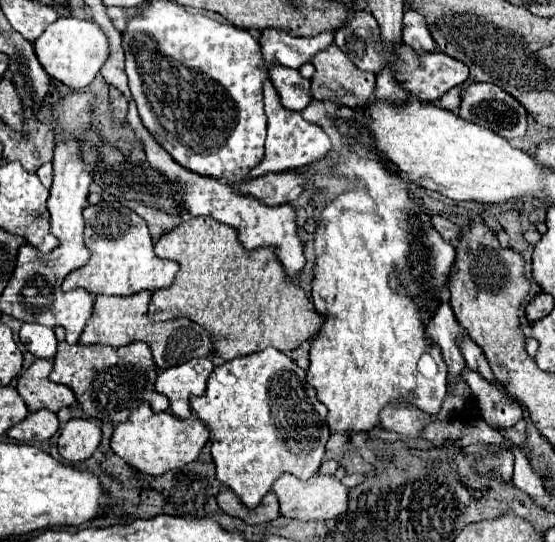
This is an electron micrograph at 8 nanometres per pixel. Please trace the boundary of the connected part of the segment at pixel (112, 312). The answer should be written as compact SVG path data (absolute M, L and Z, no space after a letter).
M141 291L129 297L113 297L113 295L97 295L95 297L95 309L91 319L87 321L85 331L81 333L79 343L91 345L91 343L103 343L121 347L133 341L145 341L149 343L153 351L153 359L157 367L167 369L173 365L181 365L193 357L209 357L213 353L213 337L205 329L201 329L197 323L181 317L171 321L153 321L147 315L147 307L151 301L151 291Z

